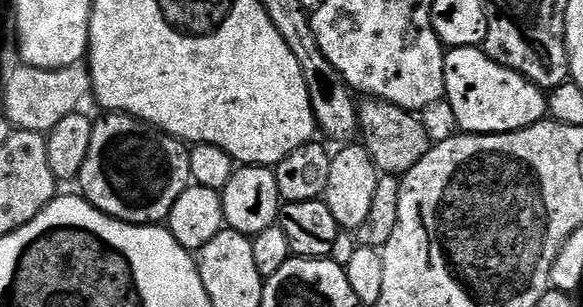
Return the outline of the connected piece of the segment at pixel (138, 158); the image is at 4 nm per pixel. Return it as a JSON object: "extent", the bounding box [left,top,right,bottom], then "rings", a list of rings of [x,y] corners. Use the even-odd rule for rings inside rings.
{"extent":[78,112,192,226],"rings":[[[108,112],[100,117],[104,118],[95,119],[90,136],[90,152],[86,155],[86,164],[82,164],[78,179],[79,193],[87,198],[91,206],[119,222],[129,222],[131,226],[154,226],[163,223],[170,208],[174,208],[174,200],[178,200],[178,196],[182,196],[182,192],[186,192],[192,182],[189,147],[179,138],[129,114]]]}

